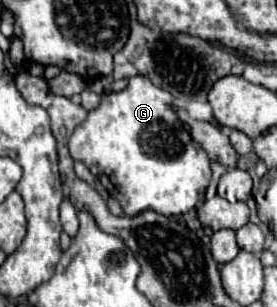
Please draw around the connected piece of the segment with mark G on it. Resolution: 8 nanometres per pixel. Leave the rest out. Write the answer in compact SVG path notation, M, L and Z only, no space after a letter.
M130 77L128 85L122 91L102 95L100 107L88 113L86 121L72 133L68 141L68 149L74 161L82 161L94 175L108 175L108 181L116 191L114 197L120 201L126 215L136 215L146 209L164 215L188 213L204 195L210 183L210 157L184 129L174 105L174 97L168 91L152 85L148 77Z

